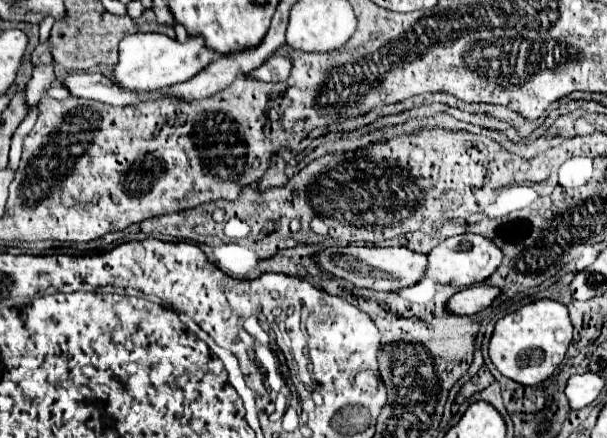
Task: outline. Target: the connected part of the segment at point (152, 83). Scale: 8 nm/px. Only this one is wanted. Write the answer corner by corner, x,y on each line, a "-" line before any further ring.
136,33
120,43
120,59
112,69
112,83
124,91
150,93
162,87
170,87
192,79
204,65
212,61
214,53
204,49
202,37
188,37
186,43
178,43
160,33

